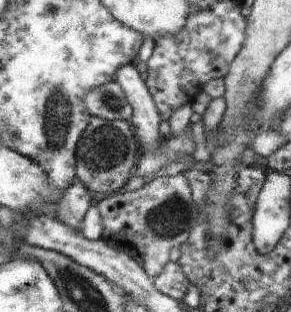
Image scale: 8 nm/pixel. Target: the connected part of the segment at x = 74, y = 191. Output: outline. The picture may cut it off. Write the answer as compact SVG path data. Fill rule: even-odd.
M76 177L63 191L60 204L56 208L56 219L74 230L79 230L82 218L95 200L96 196L86 188L86 184L80 178Z

